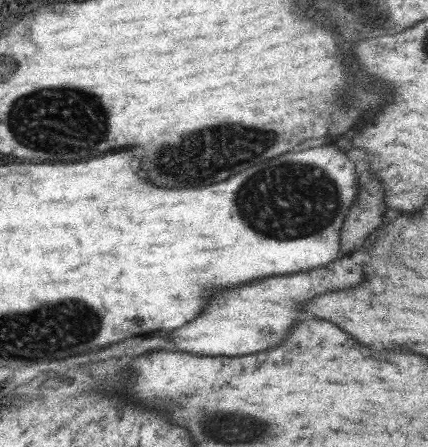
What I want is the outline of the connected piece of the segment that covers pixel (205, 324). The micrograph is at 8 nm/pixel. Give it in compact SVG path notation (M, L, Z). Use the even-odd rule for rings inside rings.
M342 258L306 272L254 279L236 288L212 292L201 306L202 310L189 323L168 331L168 340L174 348L194 356L234 356L234 352L236 356L242 356L260 352L276 346L284 338L288 326L294 322L294 312L298 312L302 302L328 290L356 286L360 276L360 266L350 258Z

